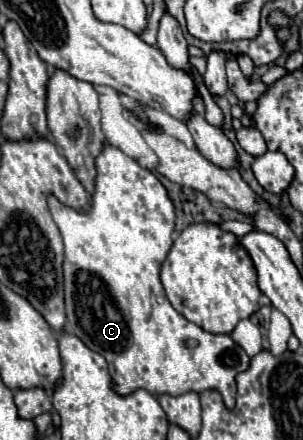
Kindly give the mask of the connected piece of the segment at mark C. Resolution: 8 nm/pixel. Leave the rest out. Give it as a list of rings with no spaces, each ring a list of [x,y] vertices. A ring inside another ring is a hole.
[[[106,144],[96,158],[96,190],[88,214],[74,212],[62,206],[54,196],[48,198],[50,214],[64,238],[64,294],[66,294],[66,330],[78,336],[90,350],[102,354],[110,366],[112,390],[128,396],[136,390],[146,390],[152,396],[170,394],[180,396],[186,392],[218,390],[224,406],[234,408],[236,374],[248,370],[250,356],[228,336],[210,334],[200,326],[180,316],[168,302],[160,284],[160,266],[172,246],[174,206],[160,180],[142,168],[136,160],[128,158],[118,148]]]

